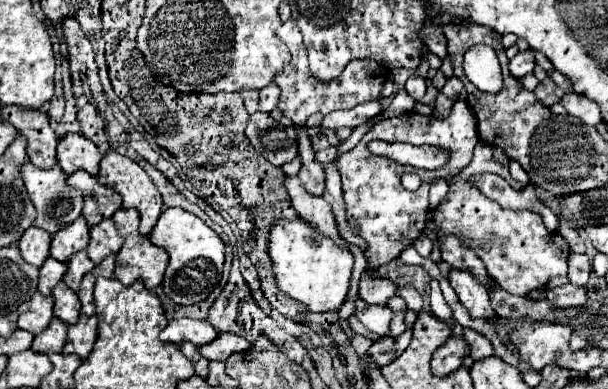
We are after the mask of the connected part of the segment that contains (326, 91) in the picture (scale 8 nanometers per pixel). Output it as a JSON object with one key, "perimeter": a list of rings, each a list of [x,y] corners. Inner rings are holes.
{"perimeter":[[[292,18],[278,28],[276,36],[290,48],[290,54],[292,54],[292,60],[290,60],[288,68],[282,68],[282,72],[278,72],[274,76],[274,82],[282,90],[278,108],[296,126],[304,126],[308,116],[312,116],[312,114],[326,116],[328,112],[334,112],[334,110],[350,110],[350,108],[354,108],[354,106],[358,106],[362,102],[378,100],[380,90],[382,90],[382,86],[384,86],[384,82],[388,78],[388,70],[384,66],[380,66],[378,62],[374,62],[374,60],[352,60],[350,64],[346,64],[342,76],[338,76],[336,80],[330,80],[330,82],[322,82],[322,80],[314,78],[310,68],[308,68],[306,46],[302,42],[300,28],[294,24]]]}

